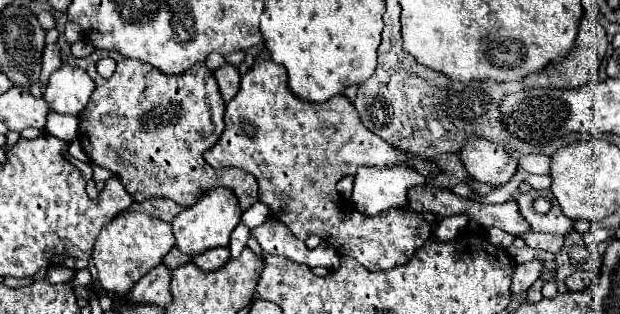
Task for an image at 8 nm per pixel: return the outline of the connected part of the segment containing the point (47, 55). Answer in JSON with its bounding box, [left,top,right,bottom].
[40,44,62,82]

